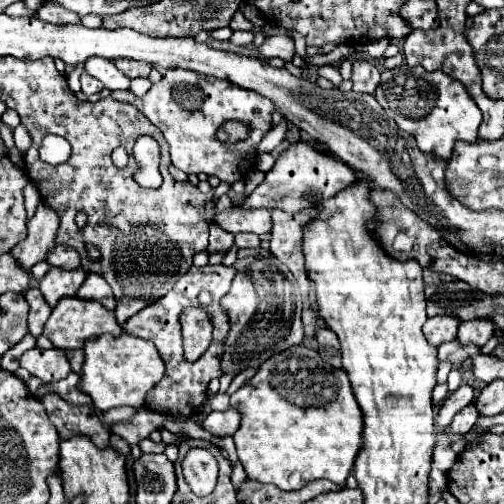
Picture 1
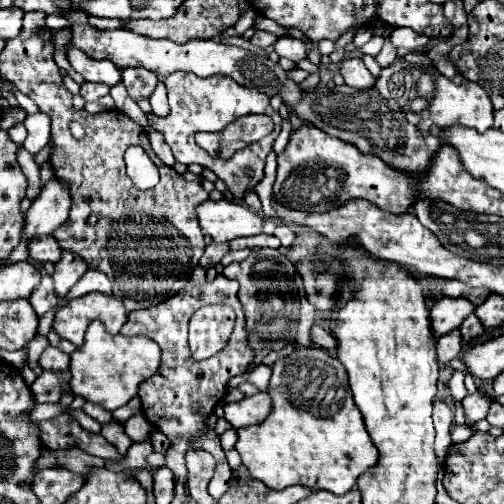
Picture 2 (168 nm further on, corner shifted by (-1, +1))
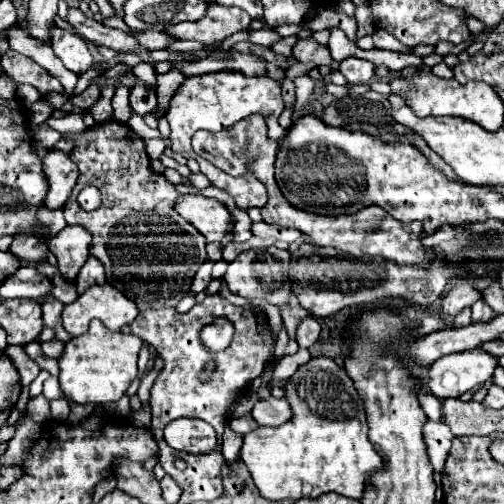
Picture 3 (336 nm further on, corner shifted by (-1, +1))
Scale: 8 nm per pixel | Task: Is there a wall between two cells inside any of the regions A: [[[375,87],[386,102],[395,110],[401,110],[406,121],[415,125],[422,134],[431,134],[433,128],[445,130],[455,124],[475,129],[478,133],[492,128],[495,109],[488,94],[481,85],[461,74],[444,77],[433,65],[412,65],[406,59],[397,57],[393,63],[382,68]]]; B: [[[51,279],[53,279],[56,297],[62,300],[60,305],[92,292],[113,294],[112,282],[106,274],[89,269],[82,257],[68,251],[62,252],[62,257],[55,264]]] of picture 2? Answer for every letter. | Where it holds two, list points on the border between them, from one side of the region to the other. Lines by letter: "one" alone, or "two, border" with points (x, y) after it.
A: one
B: two, border (88, 267), (74, 284), (62, 300)

